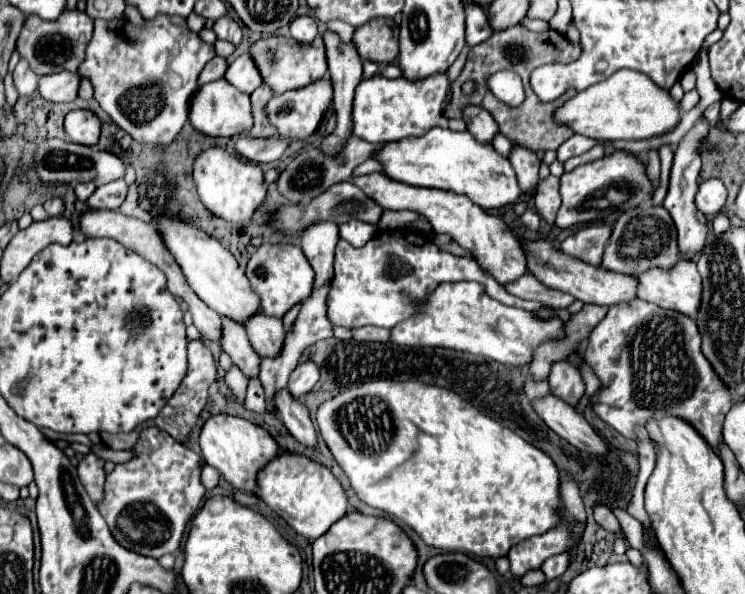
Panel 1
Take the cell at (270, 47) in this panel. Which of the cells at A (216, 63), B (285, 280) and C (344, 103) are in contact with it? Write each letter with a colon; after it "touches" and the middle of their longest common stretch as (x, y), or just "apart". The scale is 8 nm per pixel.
A: apart
B: apart
C: touches (325, 54)

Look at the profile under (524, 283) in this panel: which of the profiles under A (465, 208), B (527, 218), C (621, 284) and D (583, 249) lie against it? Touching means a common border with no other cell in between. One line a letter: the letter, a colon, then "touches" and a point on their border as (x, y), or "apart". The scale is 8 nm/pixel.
A: touches (515, 280)
B: apart
C: touches (549, 286)
D: apart

